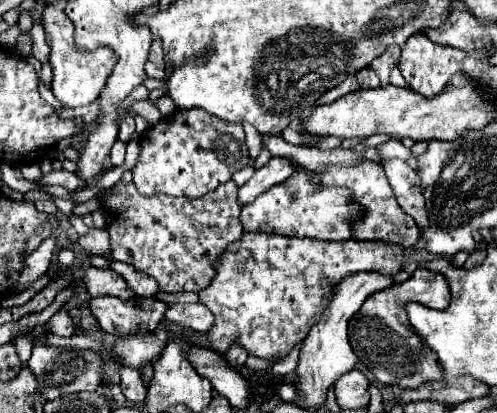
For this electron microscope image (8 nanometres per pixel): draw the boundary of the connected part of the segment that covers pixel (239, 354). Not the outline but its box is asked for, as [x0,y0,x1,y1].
[225,344,249,370]

